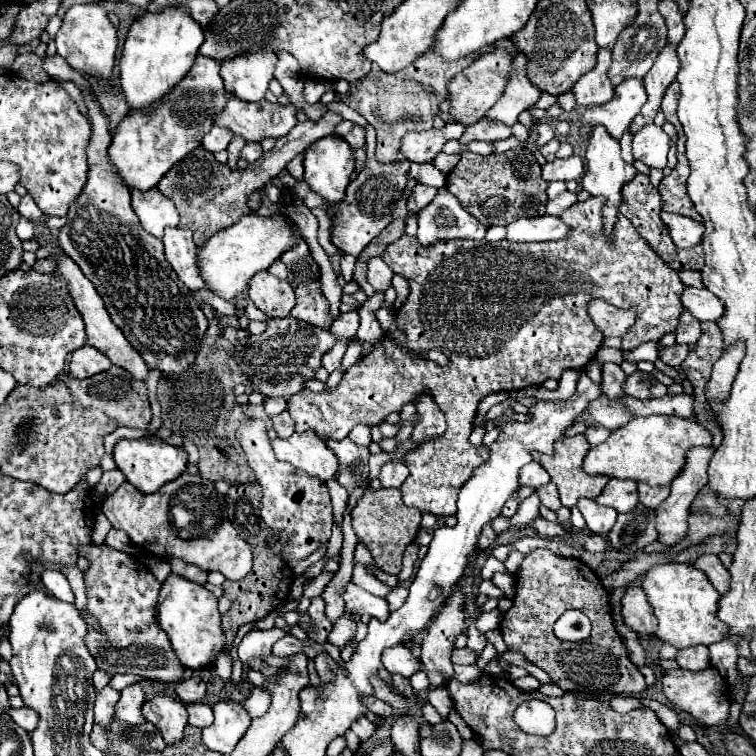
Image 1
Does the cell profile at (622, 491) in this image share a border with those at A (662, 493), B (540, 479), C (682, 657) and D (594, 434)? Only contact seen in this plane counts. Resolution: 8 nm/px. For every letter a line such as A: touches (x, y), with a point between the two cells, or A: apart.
A: touches (638, 492)
B: apart
C: apart
D: apart

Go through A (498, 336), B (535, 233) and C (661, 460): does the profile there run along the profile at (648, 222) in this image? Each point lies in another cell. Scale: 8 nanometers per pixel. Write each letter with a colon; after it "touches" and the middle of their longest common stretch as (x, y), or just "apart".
A: touches (643, 238)
B: apart
C: apart

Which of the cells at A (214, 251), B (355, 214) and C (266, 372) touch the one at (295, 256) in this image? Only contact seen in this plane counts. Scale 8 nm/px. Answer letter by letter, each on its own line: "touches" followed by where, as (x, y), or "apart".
A: touches (293, 244)
B: apart
C: touches (308, 323)

